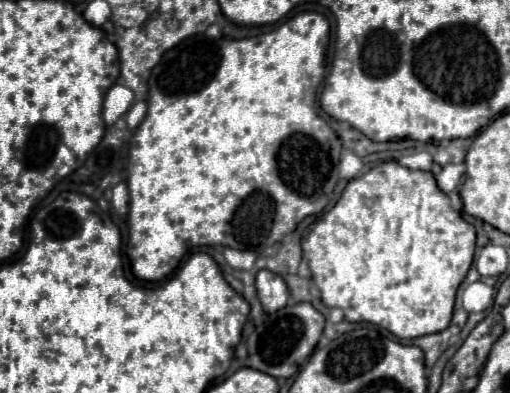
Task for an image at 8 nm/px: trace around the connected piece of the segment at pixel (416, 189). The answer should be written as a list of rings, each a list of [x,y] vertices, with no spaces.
[[[379,163],[377,167],[369,169],[365,175],[359,175],[359,177],[355,177],[355,179],[351,179],[347,183],[347,187],[345,187],[341,199],[337,201],[337,205],[329,213],[325,213],[317,223],[313,223],[313,227],[303,235],[301,247],[303,247],[303,257],[309,261],[313,283],[321,291],[321,299],[323,299],[323,303],[327,307],[343,309],[347,321],[353,321],[353,323],[373,323],[373,325],[379,325],[379,327],[391,331],[399,339],[413,339],[413,337],[429,335],[429,333],[439,333],[439,331],[443,331],[449,325],[451,315],[453,315],[457,289],[463,283],[467,271],[471,269],[473,251],[475,251],[475,229],[473,229],[473,225],[469,225],[451,207],[449,197],[437,187],[433,173],[411,171],[411,169],[403,167],[403,165],[381,167],[381,163]]]

